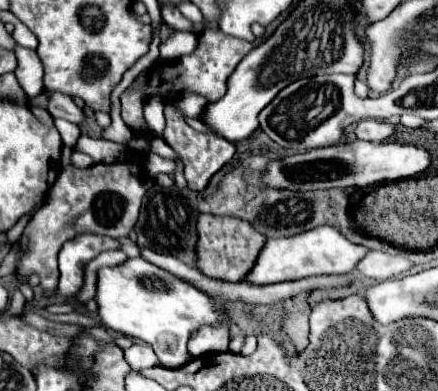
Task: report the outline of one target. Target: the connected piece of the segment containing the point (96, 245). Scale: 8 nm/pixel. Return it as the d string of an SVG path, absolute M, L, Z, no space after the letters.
M79 234L63 244L59 252L59 286L57 292L61 296L75 296L83 284L83 266L93 260L103 250L115 250L117 242L109 236L99 234Z

